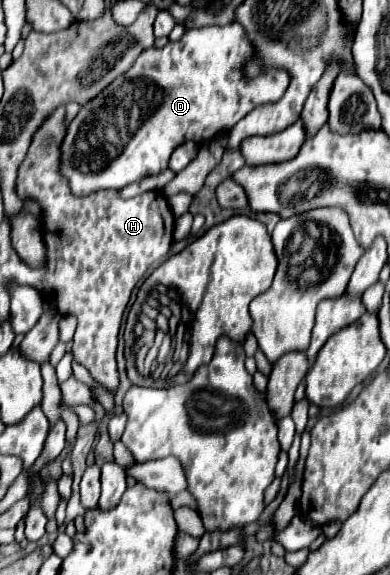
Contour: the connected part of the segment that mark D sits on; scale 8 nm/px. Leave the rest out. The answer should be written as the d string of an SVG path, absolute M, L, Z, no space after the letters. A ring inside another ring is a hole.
M232 22L232 24L226 24L226 26L202 26L202 28L192 28L192 30L186 30L186 34L178 40L178 42L168 42L164 48L150 48L150 50L144 50L138 60L134 62L134 66L118 76L108 88L104 88L92 102L88 102L86 106L80 108L78 116L70 122L68 130L66 130L66 136L62 140L62 146L60 146L60 174L68 180L70 184L70 190L74 196L88 196L92 192L98 192L98 190L104 190L104 188L112 188L112 190L118 190L118 188L124 188L126 184L132 184L132 182L138 182L142 178L148 178L148 176L156 176L160 172L164 172L168 168L168 160L174 152L176 146L180 146L182 142L186 140L192 140L192 142L206 142L206 140L212 140L214 136L230 130L242 116L246 116L252 108L260 106L260 104L266 104L266 102L276 102L278 98L284 96L286 88L288 88L288 82L290 82L290 76L286 70L268 70L264 74L260 74L258 78L252 78L252 80L246 80L240 72L242 68L242 62L250 56L250 42L246 40L246 36L242 34L242 26Z

